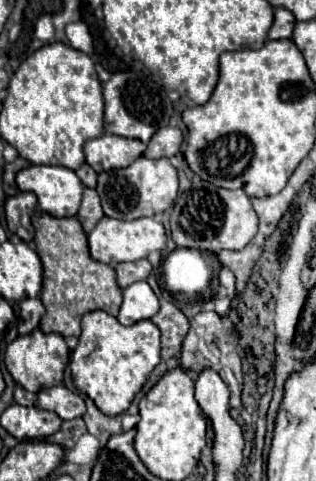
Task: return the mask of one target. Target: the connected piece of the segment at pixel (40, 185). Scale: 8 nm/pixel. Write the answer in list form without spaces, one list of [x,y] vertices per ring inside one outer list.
[[[29,166],[17,174],[17,186],[37,194],[41,210],[57,218],[75,216],[85,190],[77,174],[63,166]]]

